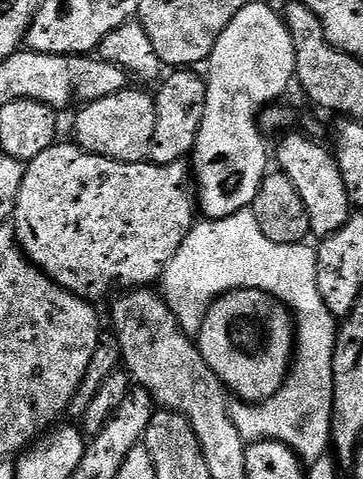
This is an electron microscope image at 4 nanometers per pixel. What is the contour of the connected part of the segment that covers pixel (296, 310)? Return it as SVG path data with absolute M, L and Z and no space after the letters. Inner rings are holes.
M242 209L236 215L228 215L219 221L213 219L202 219L195 224L190 230L190 234L184 239L182 249L173 256L172 261L162 273L160 278L160 289L168 303L170 310L176 315L177 321L181 325L181 329L185 331L189 337L196 337L200 330L204 319L211 306L219 297L225 293L230 293L236 289L258 289L261 293L268 293L271 297L275 297L282 302L287 309L290 310L296 322L296 352L294 360L290 367L290 374L286 376L286 382L276 391L276 395L272 395L267 401L259 401L257 403L234 403L230 406L230 418L232 423L236 423L236 431L240 431L242 440L247 443L255 441L279 441L293 449L297 457L302 458L303 462L313 463L319 461L322 457L327 456L328 450L331 448L330 428L332 427L332 411L334 410L334 371L332 361L334 359L334 338L338 336L339 326L336 324L336 318L328 311L328 307L324 303L324 299L320 299L320 287L316 281L316 271L318 270L318 250L313 244L303 243L301 245L285 245L284 243L272 243L272 239L268 239L268 235L264 235L264 231L260 231L260 223L256 219L256 215L250 209Z

